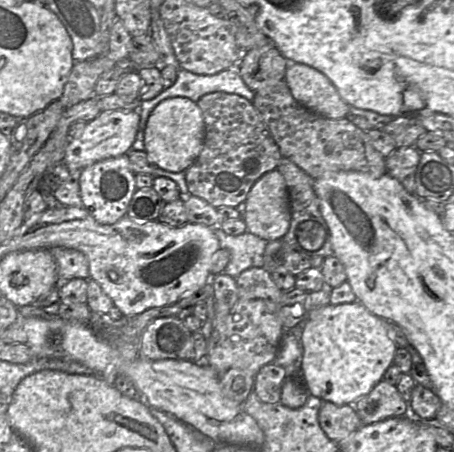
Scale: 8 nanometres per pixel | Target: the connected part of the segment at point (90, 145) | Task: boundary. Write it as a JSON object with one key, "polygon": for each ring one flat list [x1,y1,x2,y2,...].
{"polygon":[[139,110,135,111,111,111,111,112,101,112,100,115,93,121,88,122,82,135,77,139,72,139,69,141,65,148,63,164,69,168,81,169,106,160,110,158,116,158,120,156,128,155,132,150,133,143,136,140,138,133,140,121]]}

